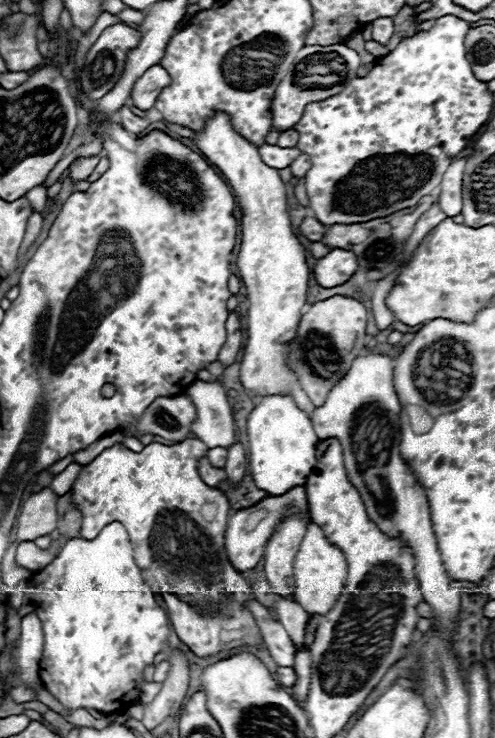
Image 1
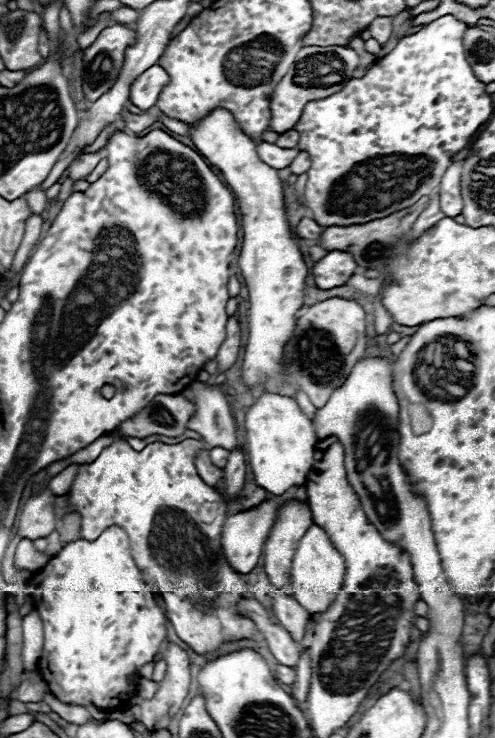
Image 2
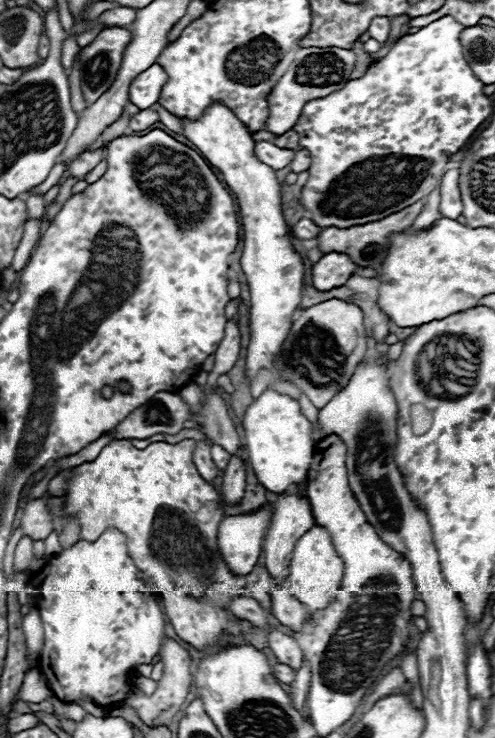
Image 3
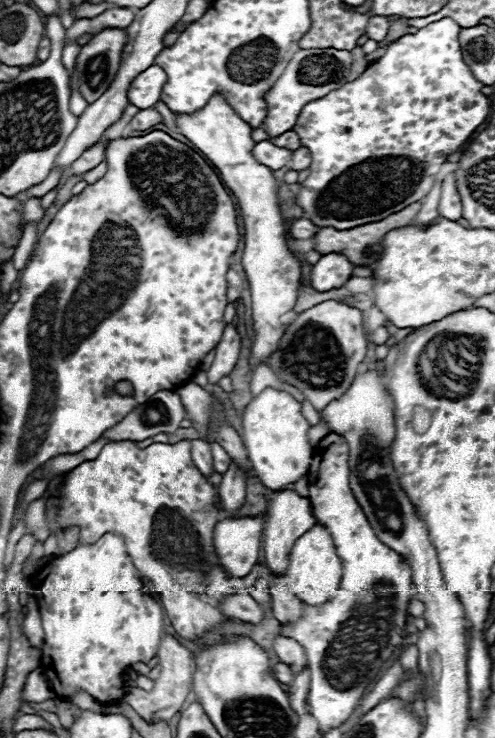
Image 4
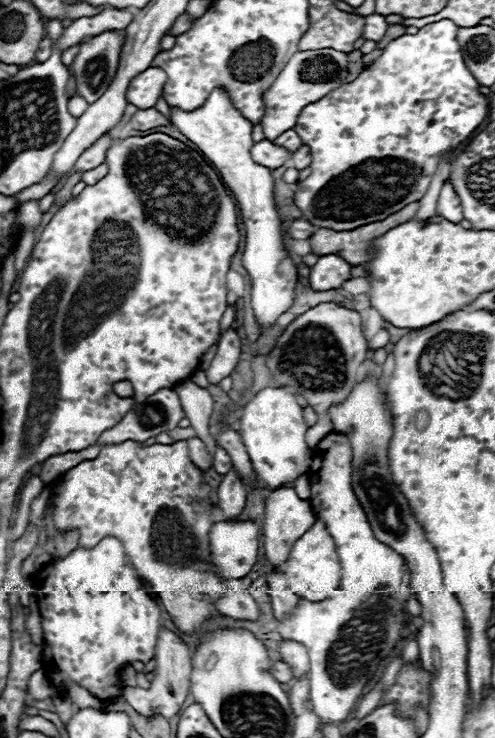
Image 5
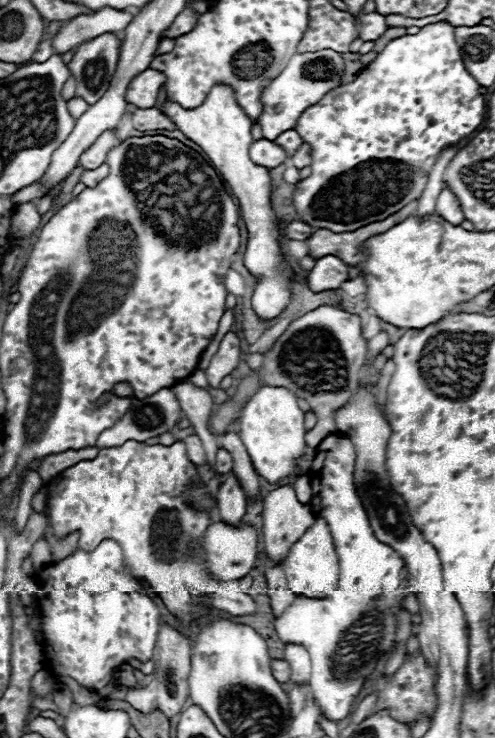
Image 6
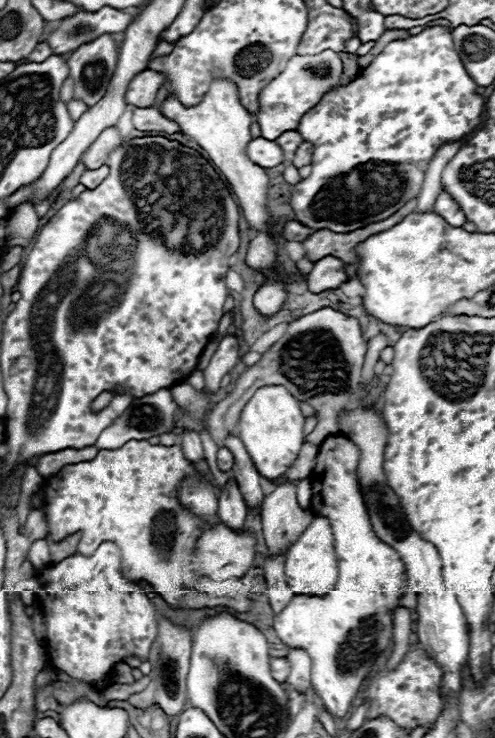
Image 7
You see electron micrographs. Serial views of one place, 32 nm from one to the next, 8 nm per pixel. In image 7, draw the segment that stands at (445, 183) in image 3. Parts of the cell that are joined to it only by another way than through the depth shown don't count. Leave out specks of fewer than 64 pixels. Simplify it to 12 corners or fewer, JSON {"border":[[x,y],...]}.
{"border":[[446,192],[436,198],[434,212],[456,228],[464,212]]}

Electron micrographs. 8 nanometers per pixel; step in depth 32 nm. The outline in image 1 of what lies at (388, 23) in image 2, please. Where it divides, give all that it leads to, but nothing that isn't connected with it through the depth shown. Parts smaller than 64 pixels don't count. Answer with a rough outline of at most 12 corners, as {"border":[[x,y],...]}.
{"border":[[392,18],[372,22],[372,40],[386,44],[394,34]]}

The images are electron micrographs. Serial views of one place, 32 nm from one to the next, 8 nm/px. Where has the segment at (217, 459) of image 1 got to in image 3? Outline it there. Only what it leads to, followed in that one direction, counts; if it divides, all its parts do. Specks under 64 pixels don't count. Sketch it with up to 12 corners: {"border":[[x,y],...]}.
{"border":[[212,446],[212,462],[220,472],[228,466],[230,454]]}

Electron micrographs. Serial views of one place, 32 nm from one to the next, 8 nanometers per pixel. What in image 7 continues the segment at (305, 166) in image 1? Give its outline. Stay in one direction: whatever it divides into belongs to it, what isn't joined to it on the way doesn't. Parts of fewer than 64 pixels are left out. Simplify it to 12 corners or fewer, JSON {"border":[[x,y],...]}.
{"border":[[302,142],[294,154],[296,168],[310,164],[312,144]]}

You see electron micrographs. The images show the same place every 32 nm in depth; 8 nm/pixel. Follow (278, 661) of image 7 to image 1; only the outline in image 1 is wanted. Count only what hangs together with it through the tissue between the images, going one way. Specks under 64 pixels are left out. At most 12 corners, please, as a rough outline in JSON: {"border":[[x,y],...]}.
{"border":[[278,668],[276,680],[284,686],[294,686],[294,668]]}

